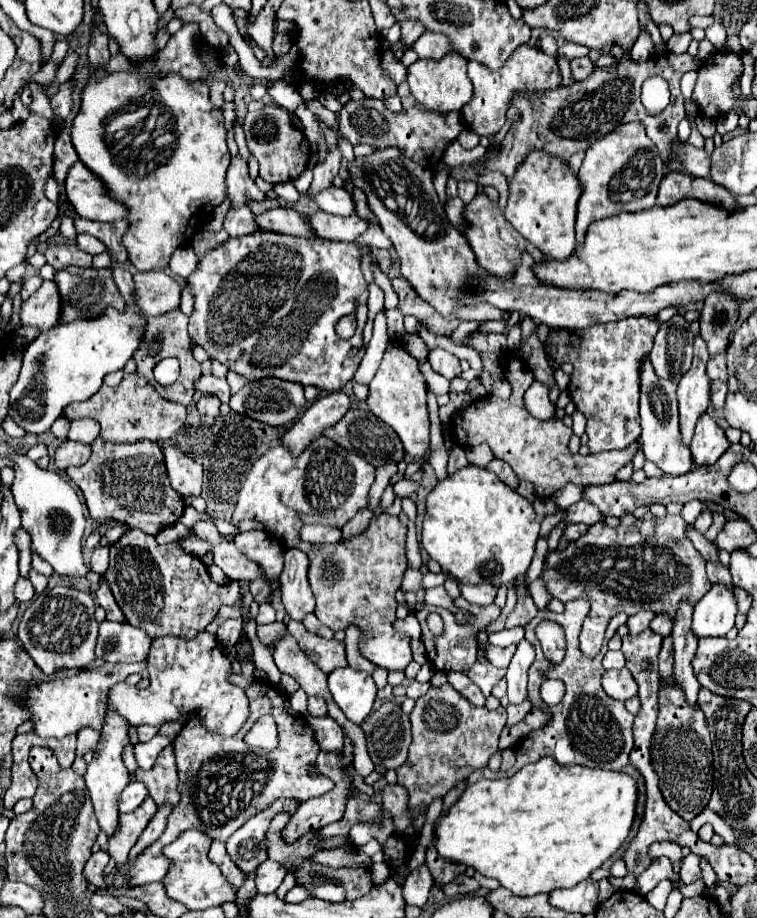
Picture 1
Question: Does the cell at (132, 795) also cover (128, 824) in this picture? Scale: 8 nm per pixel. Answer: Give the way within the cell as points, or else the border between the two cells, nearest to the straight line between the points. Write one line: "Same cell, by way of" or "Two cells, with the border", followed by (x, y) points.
Two cells, with the border (120, 812), (129, 812), (135, 810), (137, 807), (139, 807), (139, 805), (141, 805), (141, 803), (143, 803), (143, 801), (146, 798), (148, 798)

